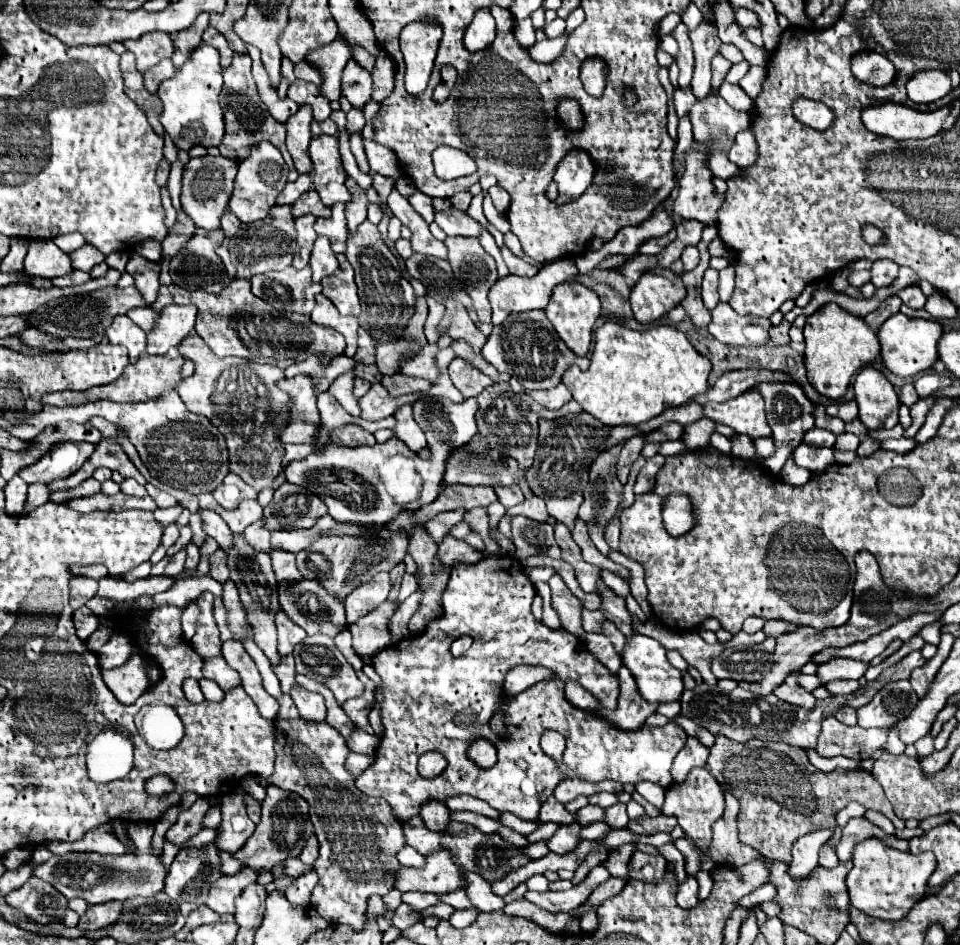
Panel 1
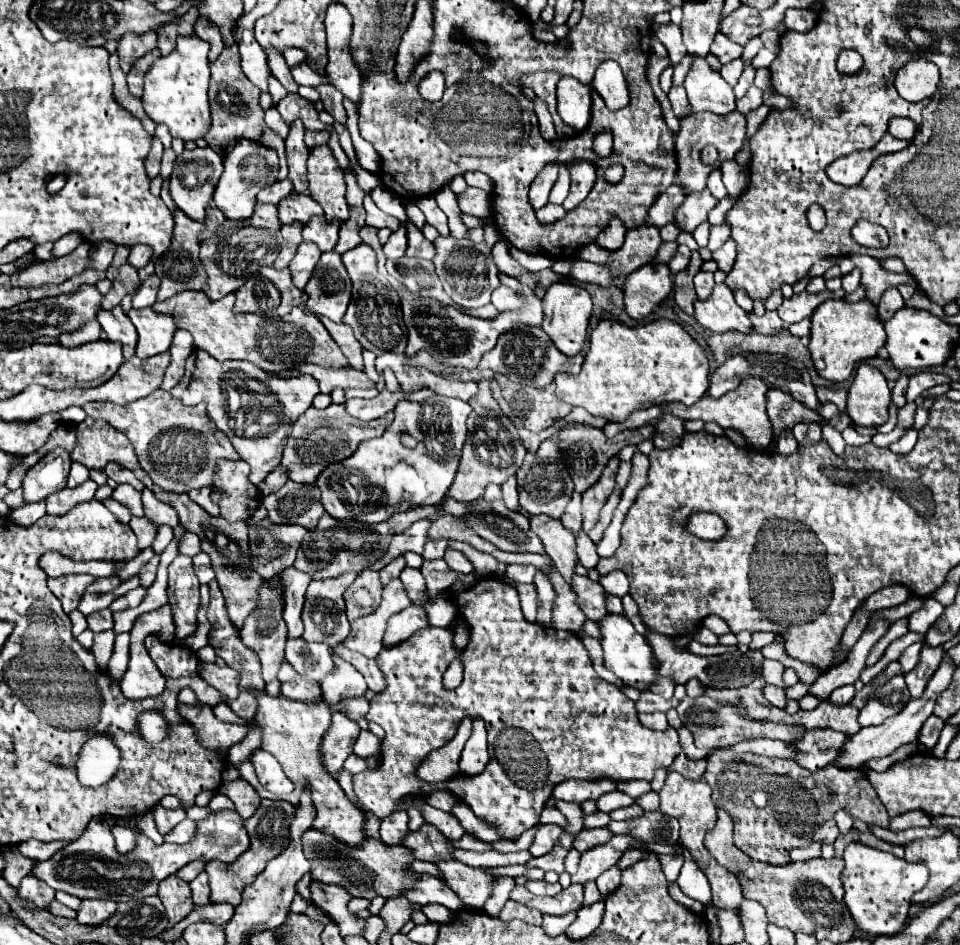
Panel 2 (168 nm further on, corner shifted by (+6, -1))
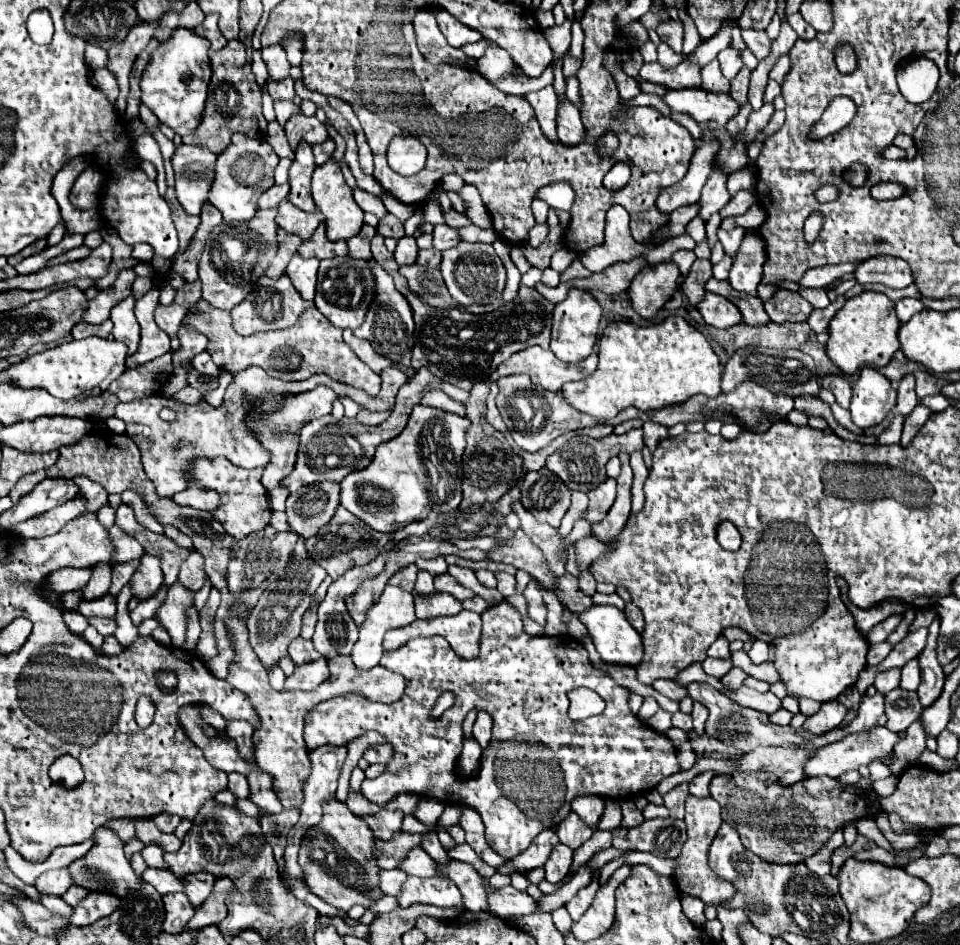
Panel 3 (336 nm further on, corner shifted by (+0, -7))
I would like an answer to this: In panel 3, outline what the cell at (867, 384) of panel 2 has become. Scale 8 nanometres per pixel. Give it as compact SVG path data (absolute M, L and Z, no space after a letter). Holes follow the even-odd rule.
M864 367L852 389L852 421L862 429L878 425L892 411L894 405L896 391L892 389L890 381L876 369Z

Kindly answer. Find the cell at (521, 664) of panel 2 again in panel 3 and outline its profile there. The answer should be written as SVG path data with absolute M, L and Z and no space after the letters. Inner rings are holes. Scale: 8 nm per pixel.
M506 601L500 605L488 607L482 613L482 641L480 641L480 655L476 659L460 659L456 653L452 653L448 641L442 637L428 637L428 639L410 639L406 645L402 645L396 651L386 651L382 657L382 667L396 671L406 677L406 693L400 701L384 705L384 703L372 703L360 695L344 695L334 697L328 701L318 703L310 709L310 713L304 719L304 741L308 751L314 751L324 745L344 745L352 741L366 731L378 731L386 737L386 741L392 743L394 755L386 767L386 771L376 779L364 779L362 781L362 793L378 803L386 805L394 795L398 793L414 793L424 795L428 799L444 801L446 805L468 805L476 809L482 815L482 821L486 825L486 839L488 845L502 855L504 859L512 859L518 853L522 853L532 839L538 835L536 825L532 825L532 817L528 813L520 813L520 805L512 801L512 789L508 789L508 783L498 781L492 775L492 765L480 763L480 771L474 777L462 777L458 771L458 757L462 751L462 719L470 709L484 709L494 719L494 739L492 741L512 741L512 737L520 733L532 733L538 735L540 745L548 745L552 753L556 753L556 761L560 761L560 773L564 773L564 793L568 793L568 801L564 801L564 809L556 813L556 821L552 821L552 827L560 825L560 821L566 819L570 813L572 799L580 795L598 795L602 799L630 799L640 793L648 793L654 789L664 777L678 773L678 759L676 749L672 741L658 731L648 729L636 715L630 713L628 707L628 689L616 685L616 681L604 673L602 669L596 669L588 661L588 651L570 635L560 637L530 637L524 633L520 613L512 609ZM576 687L588 687L596 691L604 701L606 709L592 717L588 723L574 723L568 717L568 691ZM452 691L456 695L456 701L452 709L448 709L440 719L430 719L428 713L434 707L436 699L444 693Z

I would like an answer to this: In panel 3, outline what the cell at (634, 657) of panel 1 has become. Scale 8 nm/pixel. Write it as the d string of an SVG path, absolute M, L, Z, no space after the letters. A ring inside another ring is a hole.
M592 605L578 619L586 625L588 635L600 653L600 657L608 663L616 665L638 665L644 655L642 637L628 619L624 611L612 605Z

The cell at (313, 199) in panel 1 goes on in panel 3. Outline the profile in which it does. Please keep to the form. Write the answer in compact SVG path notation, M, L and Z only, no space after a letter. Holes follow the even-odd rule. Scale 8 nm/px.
M282 201L278 205L278 215L276 215L278 227L282 227L286 233L298 235L300 239L312 237L312 233L322 221L324 217L320 217L320 211L304 213L302 209L296 209L290 201Z

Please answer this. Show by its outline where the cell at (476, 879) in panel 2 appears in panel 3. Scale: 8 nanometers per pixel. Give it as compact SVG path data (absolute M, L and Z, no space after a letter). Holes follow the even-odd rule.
M420 847L410 849L408 855L400 861L398 869L402 869L406 875L416 875L416 877L434 877L434 875L438 875L436 873L436 863Z

